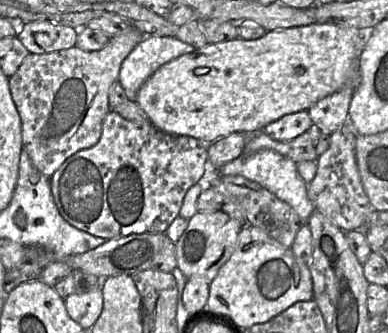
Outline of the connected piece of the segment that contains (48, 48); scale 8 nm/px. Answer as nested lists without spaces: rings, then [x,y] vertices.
[[[50,21],[19,24],[17,38],[32,54],[43,54],[76,46],[78,30]]]

